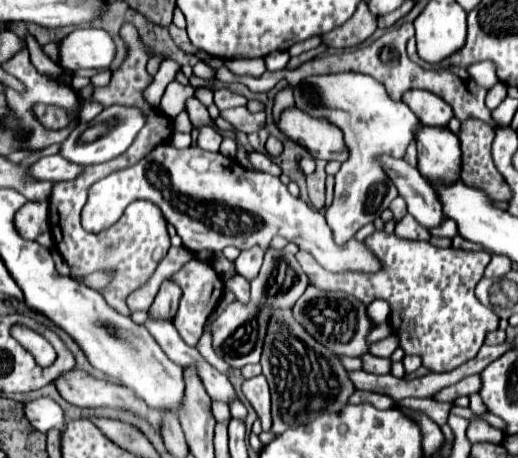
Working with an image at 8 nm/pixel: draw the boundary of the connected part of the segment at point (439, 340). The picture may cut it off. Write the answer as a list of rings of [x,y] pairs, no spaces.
[[[385,229],[375,231],[365,241],[367,249],[373,251],[373,255],[381,261],[381,269],[375,273],[363,273],[363,271],[343,271],[343,273],[331,273],[325,271],[309,251],[297,251],[297,261],[301,263],[305,275],[309,277],[309,283],[323,291],[345,291],[353,297],[357,297],[361,303],[369,305],[373,299],[385,299],[391,305],[389,323],[399,339],[399,347],[407,355],[419,355],[423,359],[423,365],[429,367],[435,373],[441,371],[453,371],[455,367],[463,365],[465,361],[473,359],[489,331],[495,331],[499,327],[499,317],[493,309],[485,307],[475,297],[475,283],[481,281],[483,271],[491,259],[489,251],[459,251],[459,249],[441,249],[433,247],[429,241],[411,241],[401,239],[395,233],[387,233]]]

